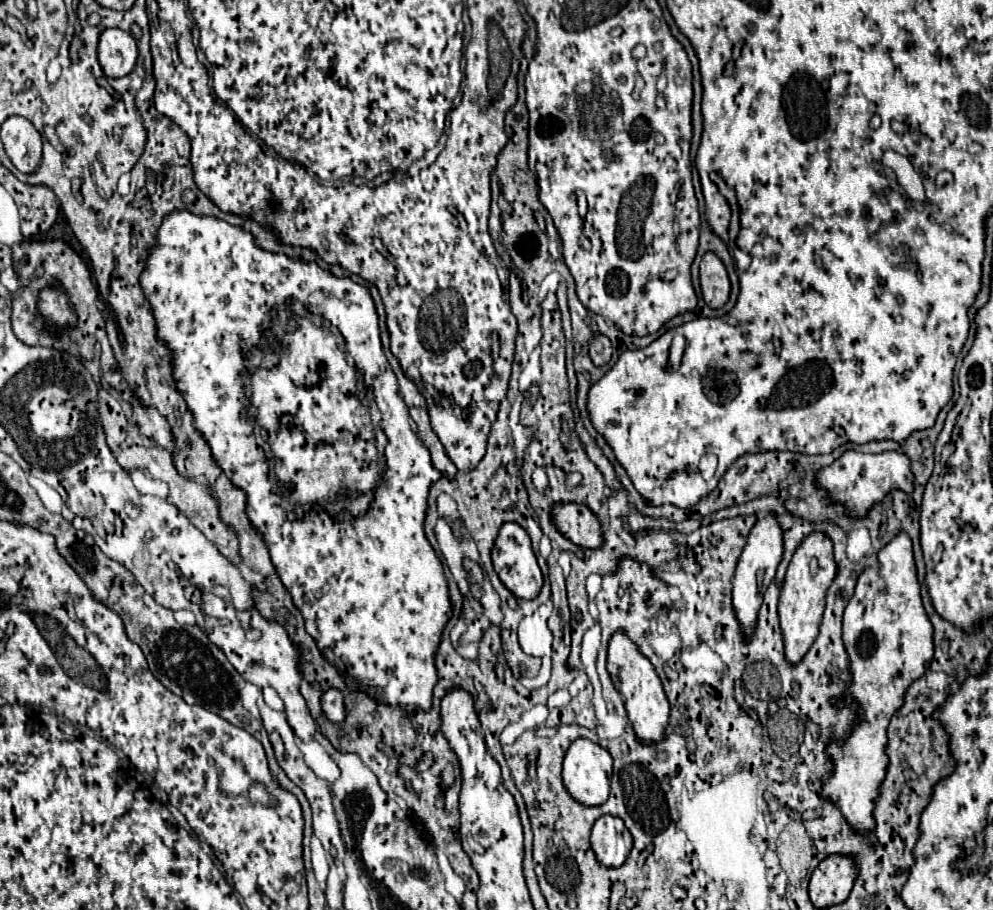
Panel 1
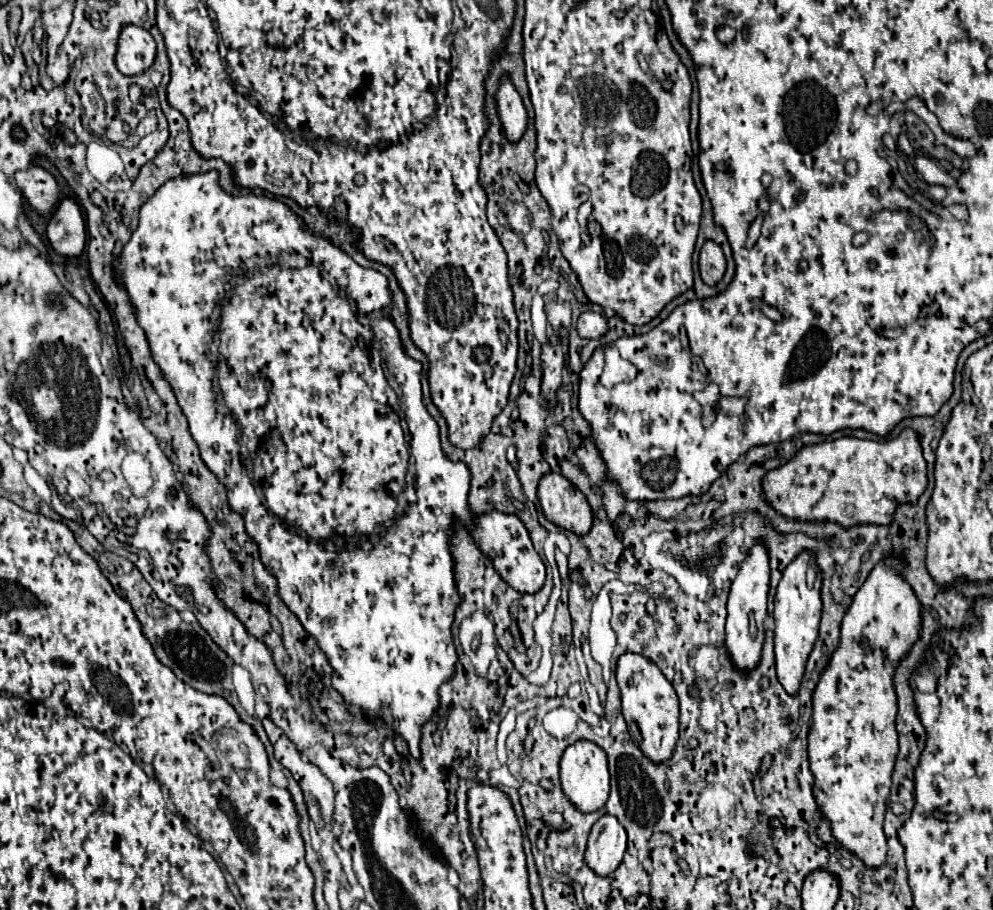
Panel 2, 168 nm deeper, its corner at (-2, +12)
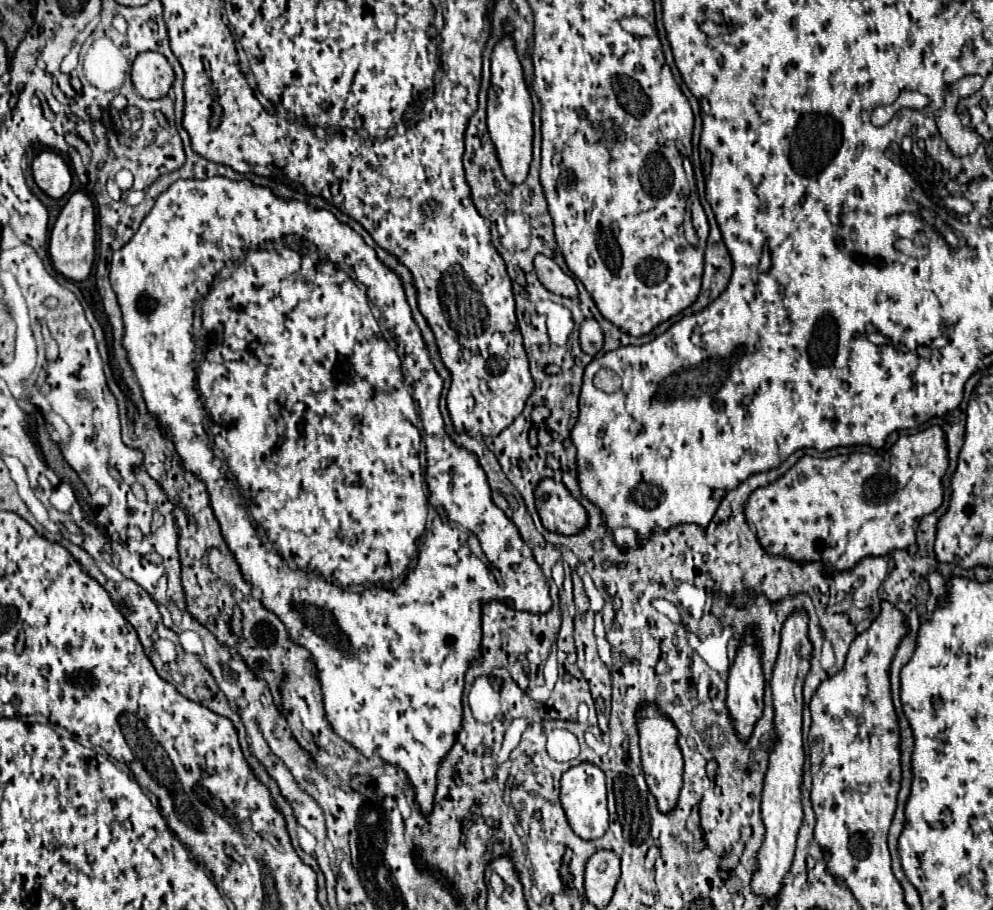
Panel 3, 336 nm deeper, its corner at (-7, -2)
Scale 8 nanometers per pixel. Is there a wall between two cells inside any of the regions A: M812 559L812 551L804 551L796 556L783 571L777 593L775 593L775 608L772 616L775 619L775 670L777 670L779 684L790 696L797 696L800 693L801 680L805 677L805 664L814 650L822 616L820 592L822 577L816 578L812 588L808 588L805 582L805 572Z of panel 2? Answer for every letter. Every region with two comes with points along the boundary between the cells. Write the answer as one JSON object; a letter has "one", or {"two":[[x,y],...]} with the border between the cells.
{"A":"one"}

